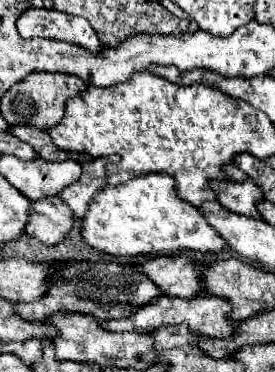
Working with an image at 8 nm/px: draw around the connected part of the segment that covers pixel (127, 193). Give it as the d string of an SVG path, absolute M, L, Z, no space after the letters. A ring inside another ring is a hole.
M167 174L135 176L135 180L95 192L81 218L81 236L91 248L111 256L173 254L179 250L221 252L227 248L207 220L203 220L203 214L175 196L175 180Z

